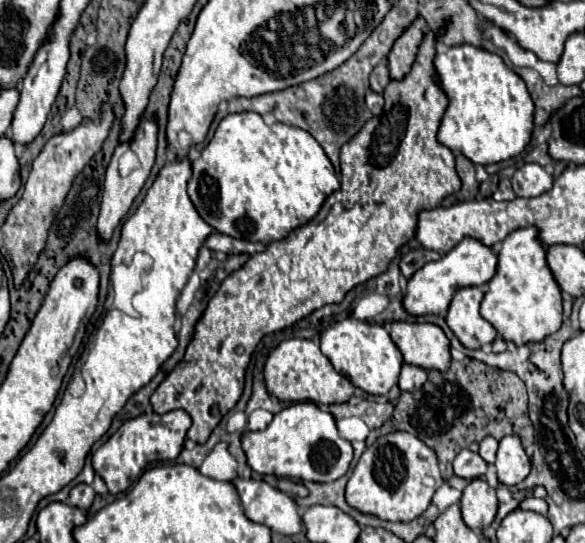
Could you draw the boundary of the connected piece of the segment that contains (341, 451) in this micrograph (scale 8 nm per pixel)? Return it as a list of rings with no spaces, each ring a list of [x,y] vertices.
[[[308,401],[282,409],[262,431],[246,431],[242,449],[248,457],[248,465],[256,473],[302,481],[336,481],[352,463],[352,445],[338,435],[332,413]]]

